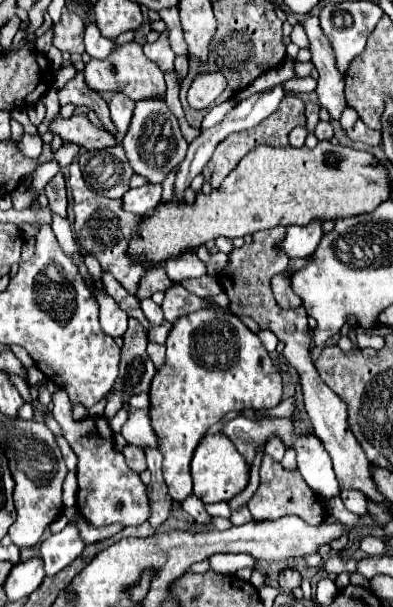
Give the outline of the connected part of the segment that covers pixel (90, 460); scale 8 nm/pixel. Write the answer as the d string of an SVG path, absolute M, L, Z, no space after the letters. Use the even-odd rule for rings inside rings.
M59 389L53 395L53 417L59 421L63 429L63 437L69 441L71 449L75 451L79 463L77 463L77 509L95 527L101 525L111 525L111 523L121 523L121 525L141 525L149 519L151 515L151 505L147 497L147 487L141 483L139 475L131 471L125 463L125 457L115 451L113 445L113 431L109 423L103 417L89 417L83 421L75 421L71 417L73 405L63 389ZM105 427L105 439L99 435L101 429Z

